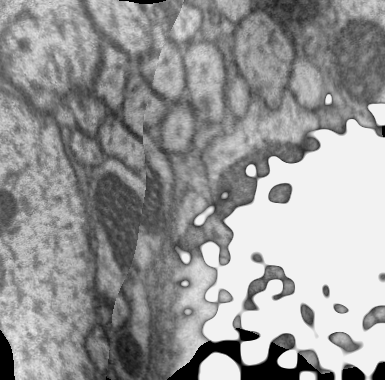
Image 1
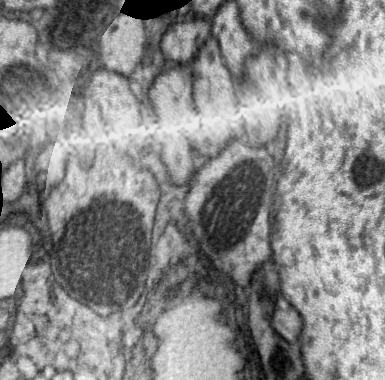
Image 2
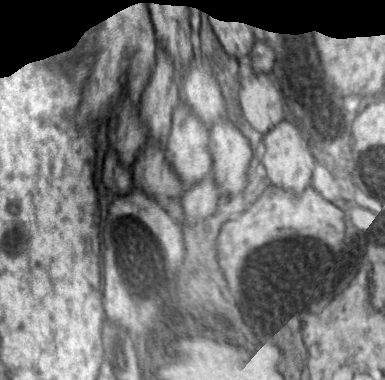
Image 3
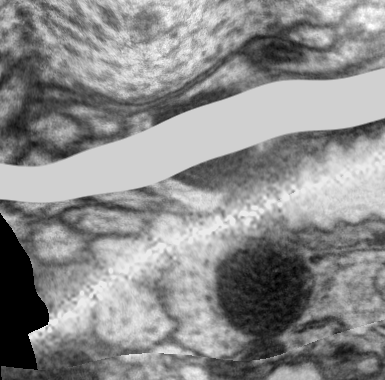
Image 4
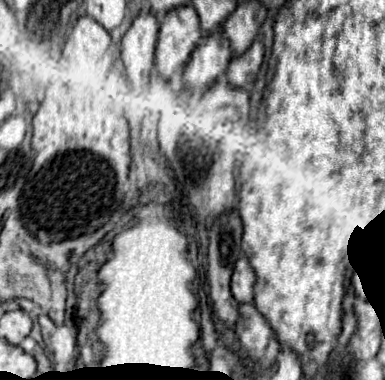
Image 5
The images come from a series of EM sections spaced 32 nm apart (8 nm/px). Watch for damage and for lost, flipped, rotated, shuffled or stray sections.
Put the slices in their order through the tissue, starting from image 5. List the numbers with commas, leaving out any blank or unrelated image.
5, 4, 3, 2, 1

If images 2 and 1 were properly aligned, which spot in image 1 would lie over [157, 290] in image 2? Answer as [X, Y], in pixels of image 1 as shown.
[216, 234]

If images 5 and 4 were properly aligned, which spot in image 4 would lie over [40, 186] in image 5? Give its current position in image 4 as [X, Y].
[264, 320]

